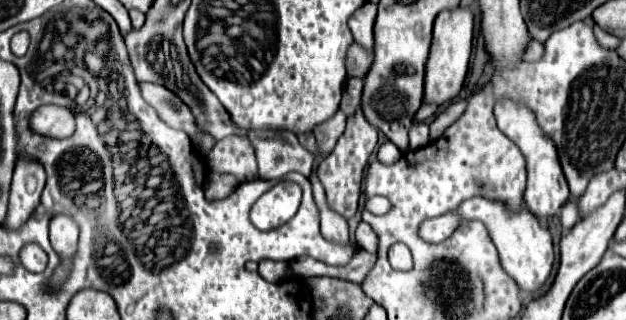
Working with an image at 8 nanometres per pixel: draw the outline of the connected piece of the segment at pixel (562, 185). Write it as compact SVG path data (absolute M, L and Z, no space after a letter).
M501 101L495 107L495 119L497 127L521 149L521 153L527 159L527 189L525 189L527 209L539 219L555 217L561 211L561 207L571 199L571 193L565 175L561 171L553 141L547 139L547 135L537 127L537 121L533 119L533 113L527 107L517 107L515 103Z

